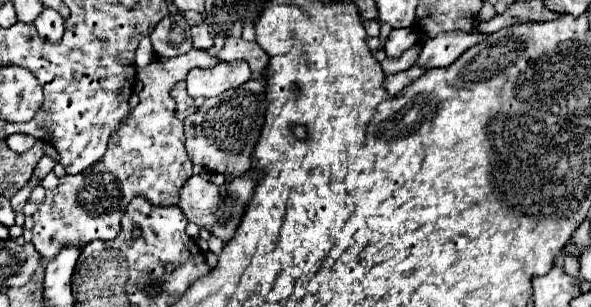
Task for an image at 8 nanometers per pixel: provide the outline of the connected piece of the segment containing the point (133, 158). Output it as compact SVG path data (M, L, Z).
M192 49L192 51L172 57L172 59L156 57L150 65L146 65L144 69L138 71L138 81L144 85L142 91L138 93L140 103L136 105L136 109L130 111L130 115L120 125L120 129L112 133L112 139L108 141L108 151L104 153L100 163L94 163L92 167L88 167L88 171L82 171L80 175L64 175L56 189L46 191L46 201L32 215L34 217L32 243L46 261L54 259L60 253L60 247L64 247L64 245L84 247L94 239L106 241L106 239L118 237L120 219L122 219L128 203L138 195L150 199L154 205L176 205L178 203L180 189L186 183L186 179L192 175L192 161L188 159L186 149L184 149L184 125L174 115L176 103L170 97L170 89L174 87L174 83L184 81L186 73L190 69L214 67L216 61L218 61L216 55L210 55L208 51Z

